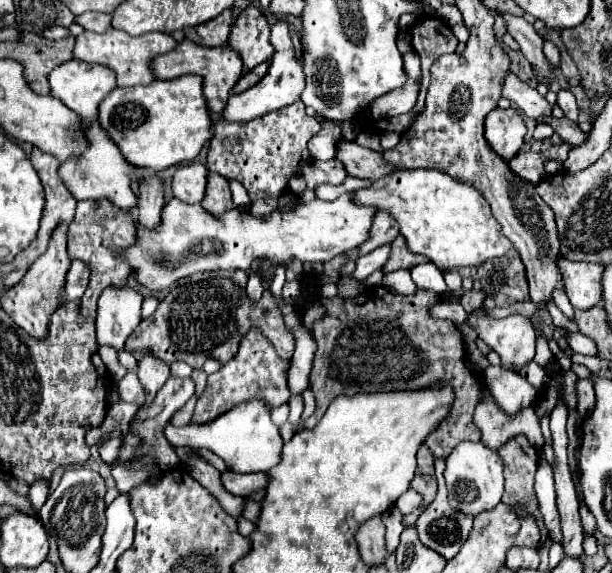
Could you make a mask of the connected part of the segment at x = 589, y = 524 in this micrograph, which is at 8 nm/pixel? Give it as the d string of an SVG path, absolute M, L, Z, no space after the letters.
M584 501L580 503L580 517L582 517L582 523L584 523L584 533L594 536L596 521L594 520L594 516L590 515L590 511L588 511L588 507L584 505Z

